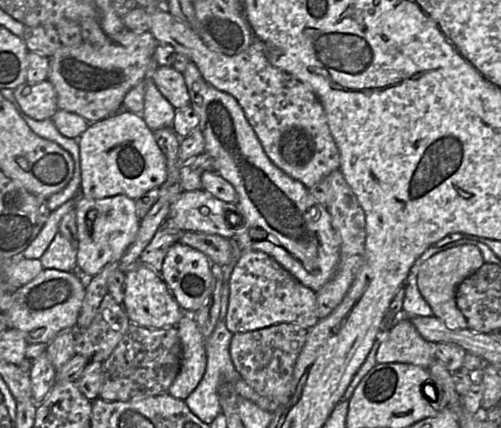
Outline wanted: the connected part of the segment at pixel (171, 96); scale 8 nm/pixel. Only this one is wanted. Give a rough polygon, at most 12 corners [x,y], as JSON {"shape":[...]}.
{"shape":[[160,67],[152,80],[175,109],[191,105],[184,75]]}

